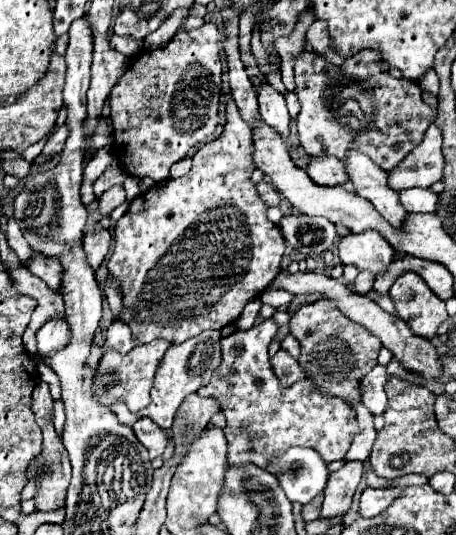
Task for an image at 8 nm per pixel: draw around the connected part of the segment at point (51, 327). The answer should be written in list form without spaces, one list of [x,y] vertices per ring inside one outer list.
[[[51,316],[37,332],[37,348],[39,348],[37,354],[41,356],[53,350],[61,350],[69,344],[69,340],[71,340],[71,332],[67,326],[67,318]]]

